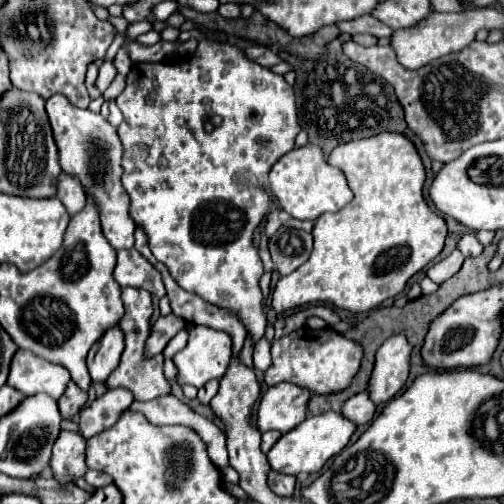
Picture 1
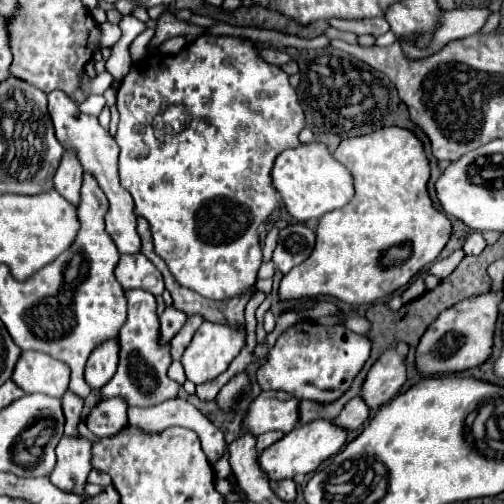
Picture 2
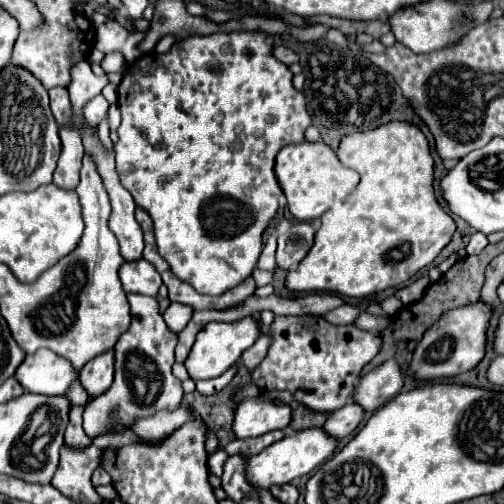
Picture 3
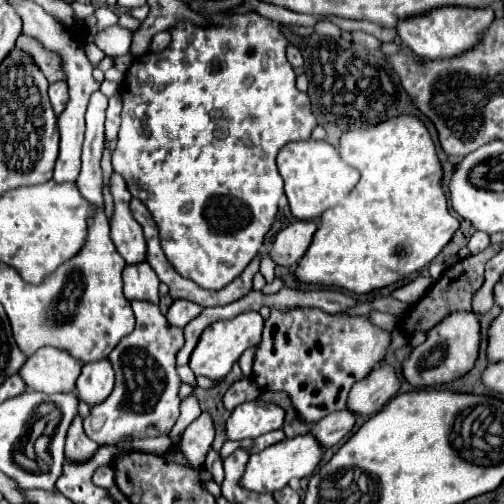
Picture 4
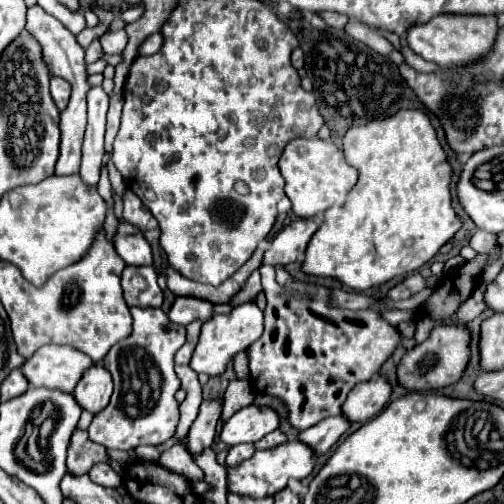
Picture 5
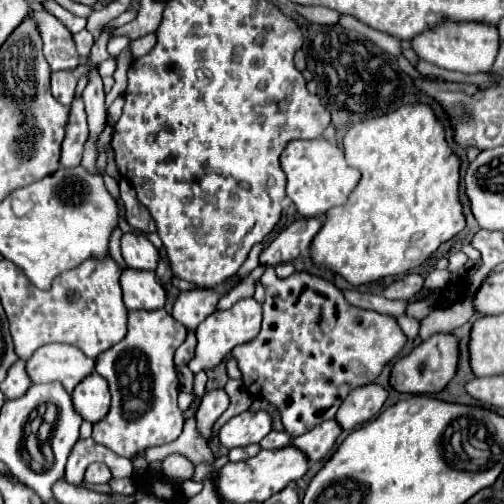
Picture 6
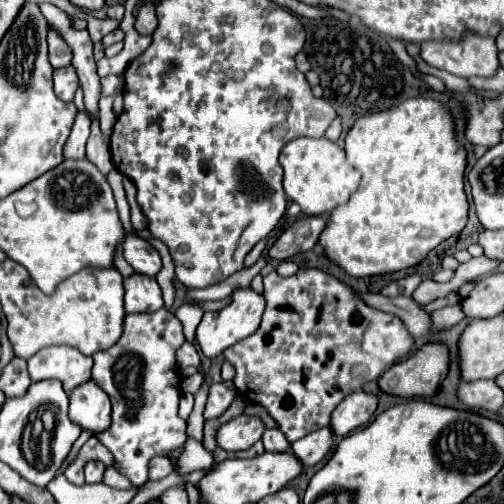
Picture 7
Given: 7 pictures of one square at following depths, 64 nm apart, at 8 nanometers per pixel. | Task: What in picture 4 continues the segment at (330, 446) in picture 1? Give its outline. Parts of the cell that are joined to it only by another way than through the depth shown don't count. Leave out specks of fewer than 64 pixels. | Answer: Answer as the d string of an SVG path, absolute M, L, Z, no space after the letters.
M302 434L302 436L294 436L294 438L284 438L280 444L272 444L270 448L264 448L260 454L250 456L240 484L254 492L280 490L288 484L290 478L310 476L314 472L314 468L320 464L322 456L324 456L324 448L320 448L320 444L316 444L314 436Z

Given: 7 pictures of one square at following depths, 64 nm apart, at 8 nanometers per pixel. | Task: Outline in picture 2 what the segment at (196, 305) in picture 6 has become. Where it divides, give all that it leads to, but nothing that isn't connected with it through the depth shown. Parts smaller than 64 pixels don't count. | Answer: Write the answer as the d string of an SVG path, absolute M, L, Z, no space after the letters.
M166 308L164 310L164 314L160 316L160 340L164 340L164 344L166 342L170 342L176 334L178 334L178 330L184 326L184 322L186 322L186 314L180 314L176 308Z

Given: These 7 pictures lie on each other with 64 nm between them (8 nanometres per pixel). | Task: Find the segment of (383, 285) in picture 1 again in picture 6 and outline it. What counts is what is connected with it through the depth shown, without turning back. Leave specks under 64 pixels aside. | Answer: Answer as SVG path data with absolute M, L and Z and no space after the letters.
M400 106L396 112L386 116L358 122L346 132L342 144L348 164L358 168L362 178L344 206L326 212L326 222L316 234L316 240L312 240L310 248L314 266L340 274L352 286L362 286L420 266L442 242L448 242L464 228L466 222L458 200L460 160L446 144L444 128L432 114L430 106Z

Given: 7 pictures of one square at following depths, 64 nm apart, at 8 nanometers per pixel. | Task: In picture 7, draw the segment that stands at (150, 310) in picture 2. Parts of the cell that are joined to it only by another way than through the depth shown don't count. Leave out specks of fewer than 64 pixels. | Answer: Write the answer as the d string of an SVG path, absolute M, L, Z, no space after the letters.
M160 308L158 312L142 312L142 314L128 314L126 316L126 320L124 320L124 334L122 334L122 338L112 346L112 348L108 348L108 350L102 350L102 352L96 352L92 358L94 358L94 368L92 368L92 378L98 382L98 386L110 396L110 400L112 400L112 424L104 430L104 432L98 432L96 434L96 438L114 454L114 458L116 458L116 466L118 466L118 470L120 470L120 474L124 474L126 478L130 478L130 482L134 484L134 486L142 486L146 480L148 480L148 462L150 462L150 458L154 458L154 456L158 456L158 454L166 454L166 452L170 452L172 448L176 448L176 446L180 446L180 444L184 444L186 442L186 422L178 416L178 398L180 398L180 374L178 374L178 366L176 366L176 350L184 344L184 332L182 332L182 324L180 324L180 320L172 314L172 312L168 312L168 310L164 310L164 308Z

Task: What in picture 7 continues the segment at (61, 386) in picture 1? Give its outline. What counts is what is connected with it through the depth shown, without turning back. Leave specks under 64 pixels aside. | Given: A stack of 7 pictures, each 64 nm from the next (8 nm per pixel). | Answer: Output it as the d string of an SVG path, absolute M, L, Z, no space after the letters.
M52 346L28 358L28 372L32 382L48 378L60 380L64 390L70 394L76 386L90 380L92 364L94 360L90 356L80 354L72 346Z

